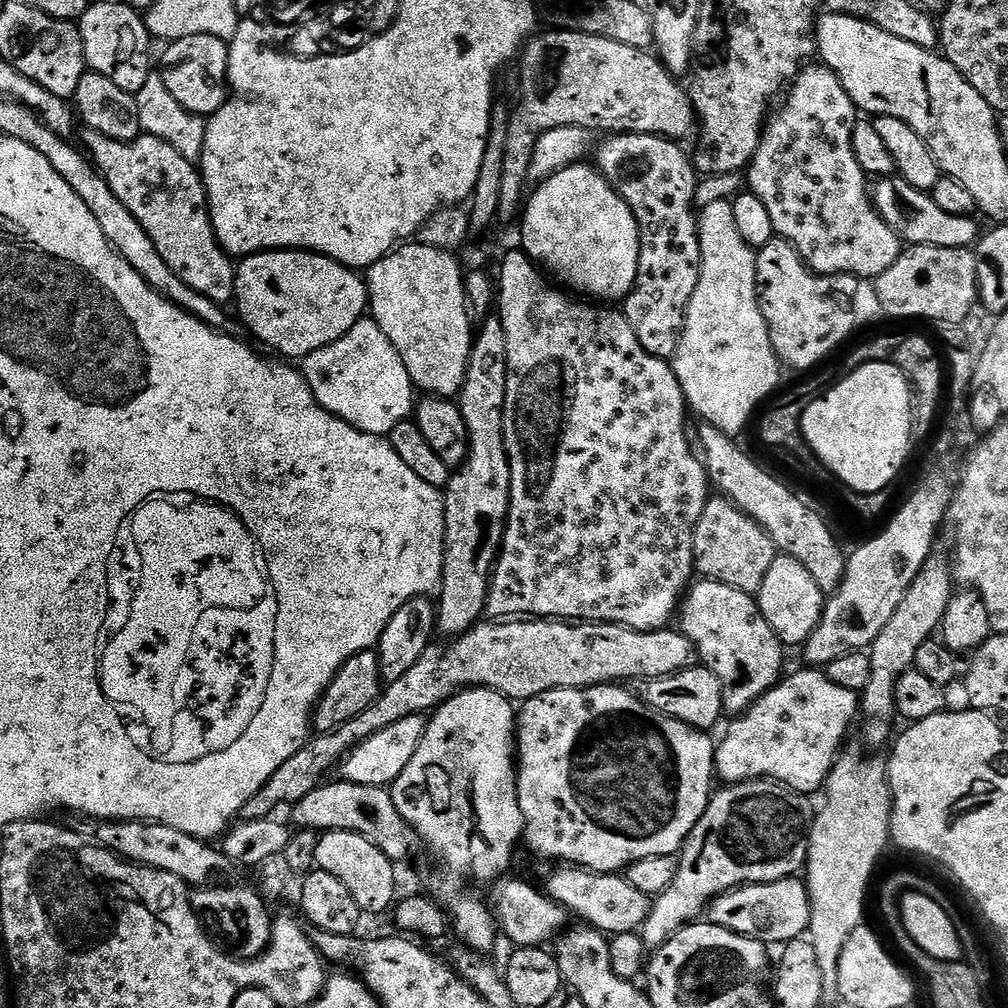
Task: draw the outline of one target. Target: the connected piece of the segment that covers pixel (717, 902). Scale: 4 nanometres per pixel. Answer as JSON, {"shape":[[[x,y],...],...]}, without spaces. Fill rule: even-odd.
{"shape":[[[789,878],[765,884],[744,884],[714,897],[706,909],[706,920],[734,934],[761,940],[765,946],[783,946],[801,939],[807,933],[812,917],[812,903],[808,897],[808,885],[803,879]]]}

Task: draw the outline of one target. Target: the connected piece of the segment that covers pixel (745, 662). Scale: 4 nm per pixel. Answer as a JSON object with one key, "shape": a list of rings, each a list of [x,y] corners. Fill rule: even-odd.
{"shape":[[[697,579],[678,609],[678,628],[696,647],[699,663],[709,668],[722,686],[722,706],[729,717],[743,716],[758,698],[785,675],[786,645],[766,622],[757,597],[717,580]]]}

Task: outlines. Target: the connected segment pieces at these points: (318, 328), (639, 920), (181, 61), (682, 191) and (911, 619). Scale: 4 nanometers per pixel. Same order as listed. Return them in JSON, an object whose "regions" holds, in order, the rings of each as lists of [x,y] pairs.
{"regions":[[[[277,250],[275,252],[257,252],[255,256],[246,256],[239,261],[236,268],[236,295],[234,309],[240,320],[265,344],[277,352],[277,357],[297,356],[303,358],[314,354],[314,350],[322,350],[322,346],[330,346],[350,326],[365,319],[369,311],[368,286],[360,280],[353,269],[339,264],[319,252],[303,250]]],[[[560,866],[548,880],[546,891],[551,900],[557,900],[573,917],[581,916],[585,925],[609,937],[635,932],[646,922],[654,900],[630,886],[627,878],[610,872],[590,872],[587,868]]],[[[194,34],[194,38],[178,38],[158,56],[158,73],[171,96],[194,115],[207,118],[229,99],[228,44],[210,34]]],[[[616,134],[600,149],[597,147],[595,167],[612,185],[612,189],[630,206],[640,231],[640,257],[638,258],[638,274],[632,287],[632,293],[624,297],[622,311],[630,326],[634,326],[634,334],[638,342],[642,342],[642,350],[651,356],[671,361],[682,342],[682,330],[686,322],[686,314],[690,306],[690,298],[694,298],[694,290],[700,277],[702,250],[700,249],[700,225],[698,211],[695,207],[695,190],[698,173],[695,163],[683,152],[681,145],[675,140],[665,140],[663,136],[637,136],[635,134]]],[[[939,554],[928,556],[914,582],[910,582],[902,602],[898,602],[898,610],[894,610],[890,622],[886,622],[882,634],[874,638],[868,652],[870,682],[866,682],[863,692],[858,696],[859,711],[863,715],[865,712],[872,719],[864,730],[870,743],[880,744],[887,738],[888,719],[896,716],[894,690],[898,686],[898,678],[913,671],[922,642],[931,640],[937,635],[942,618],[946,614],[946,606],[951,602],[953,595],[954,577],[949,557]]]]}

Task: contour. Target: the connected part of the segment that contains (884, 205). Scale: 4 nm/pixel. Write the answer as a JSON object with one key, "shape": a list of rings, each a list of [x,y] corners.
{"shape":[[[880,178],[871,185],[870,195],[876,213],[883,218],[886,226],[900,236],[905,245],[921,244],[922,246],[938,246],[939,248],[972,248],[981,235],[982,228],[971,216],[946,214],[940,209],[938,202],[922,190],[910,186],[910,182],[899,178]]]}

